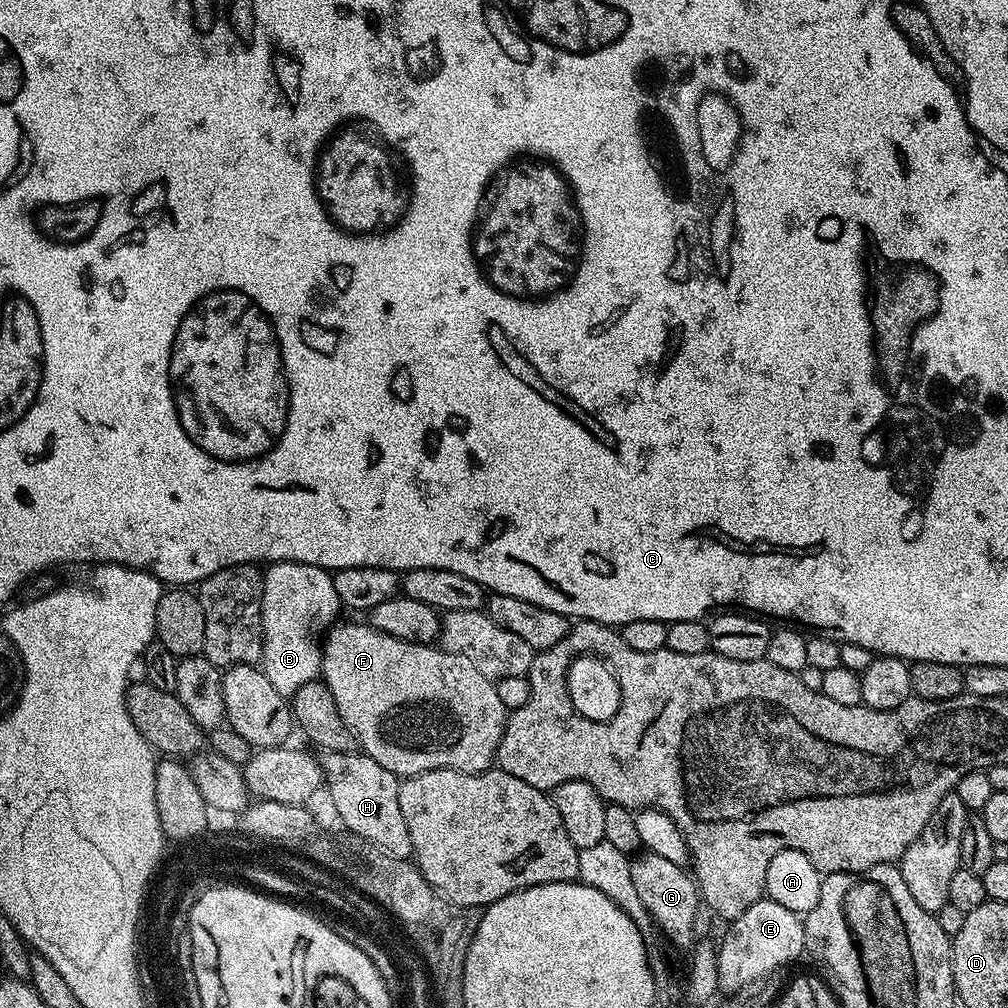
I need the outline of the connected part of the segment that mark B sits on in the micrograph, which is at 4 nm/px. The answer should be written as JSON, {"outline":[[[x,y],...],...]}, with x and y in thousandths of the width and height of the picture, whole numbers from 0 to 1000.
{"outline":[[[286,557],[269,559],[263,564],[260,593],[261,653],[258,659],[272,683],[282,691],[288,692],[297,681],[318,670],[320,648],[312,629],[327,623],[336,614],[336,607],[339,607],[339,600],[324,564]]]}

